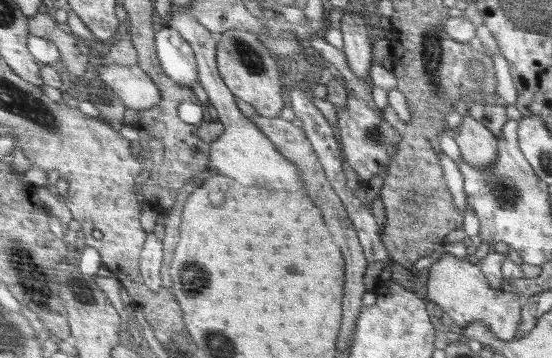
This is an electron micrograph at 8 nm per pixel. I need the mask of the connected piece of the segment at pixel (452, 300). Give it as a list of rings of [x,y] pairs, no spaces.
[[[446,252],[429,267],[426,288],[429,300],[435,302],[462,328],[470,322],[482,321],[490,327],[498,339],[503,341],[515,339],[519,322],[522,320],[524,299],[513,292],[491,289],[480,265],[460,260],[460,257]]]

